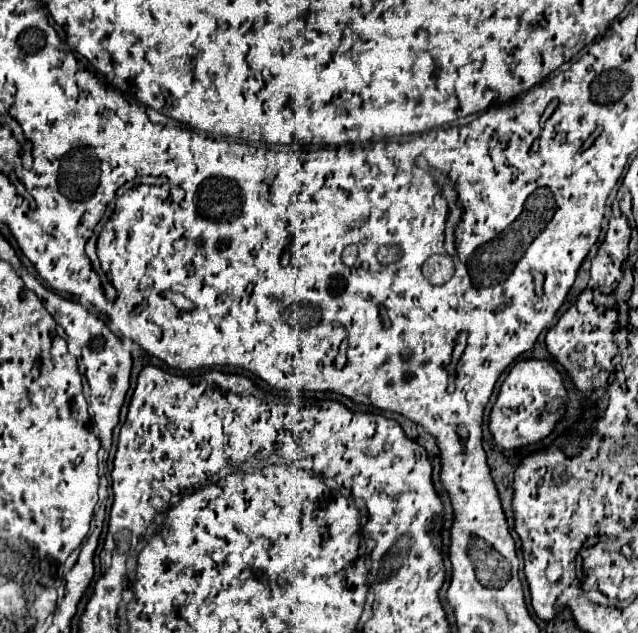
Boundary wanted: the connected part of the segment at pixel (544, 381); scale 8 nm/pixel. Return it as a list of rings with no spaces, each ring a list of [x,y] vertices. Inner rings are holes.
[[[520,360],[512,366],[492,406],[488,428],[498,446],[522,448],[546,438],[566,408],[566,390],[558,370],[546,360]]]

